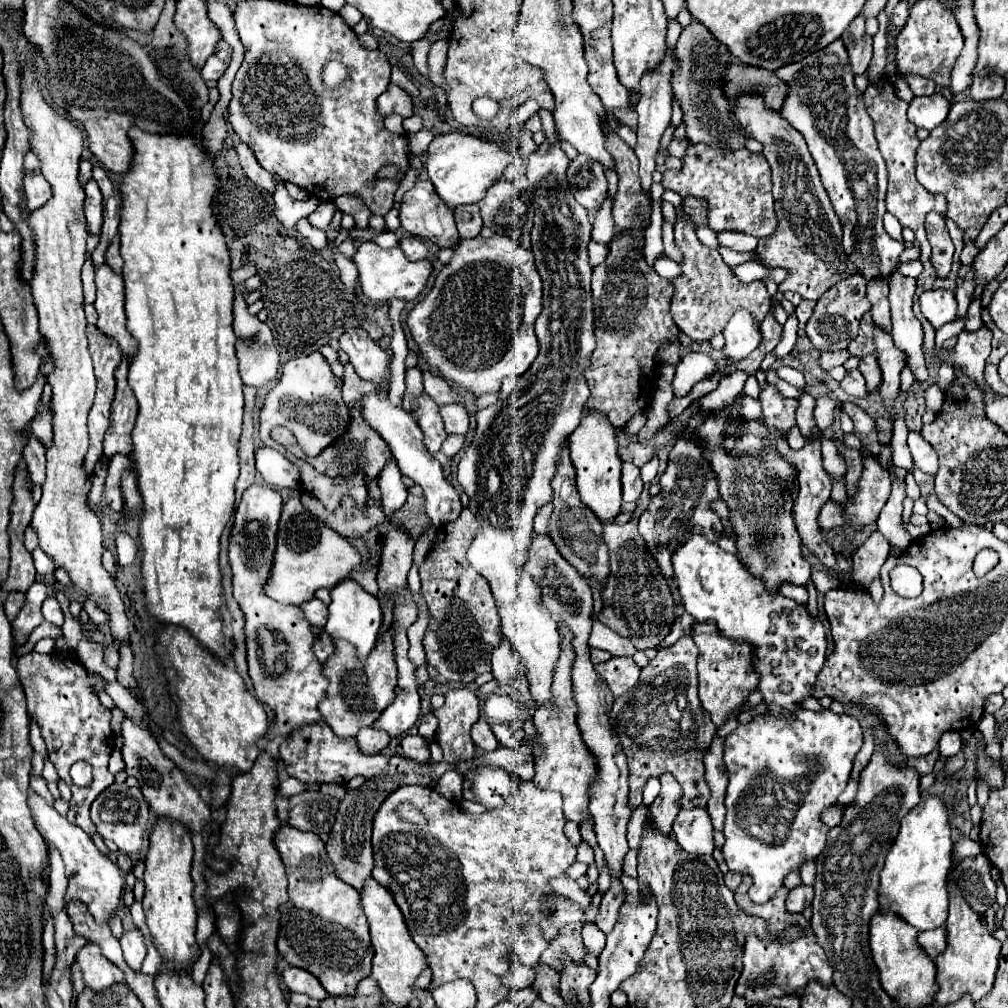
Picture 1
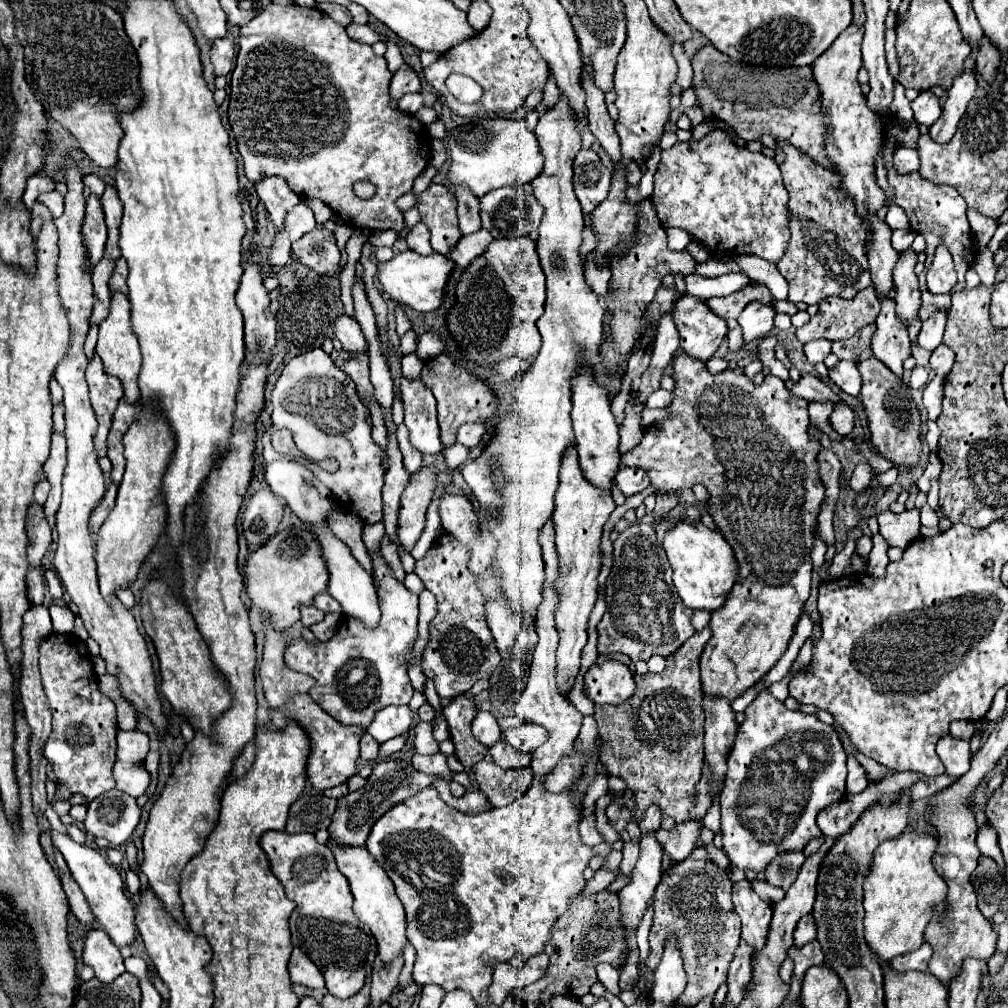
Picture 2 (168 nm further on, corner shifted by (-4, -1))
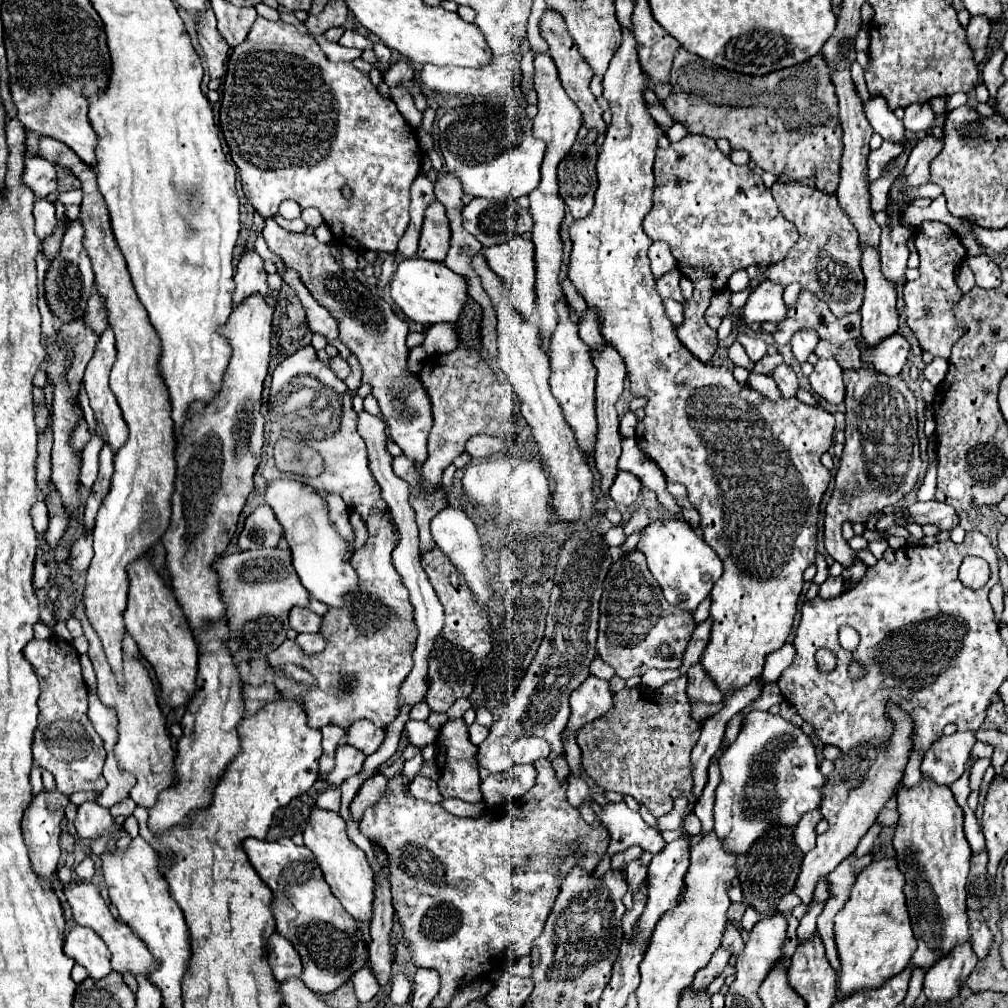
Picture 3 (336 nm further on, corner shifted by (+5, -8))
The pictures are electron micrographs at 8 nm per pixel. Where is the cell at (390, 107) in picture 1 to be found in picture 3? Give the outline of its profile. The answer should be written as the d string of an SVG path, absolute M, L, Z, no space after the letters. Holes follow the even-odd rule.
M399 61L399 63L391 65L391 67L383 73L383 81L385 81L387 87L403 85L403 83L407 83L411 77L413 77L413 69L411 69L405 61Z

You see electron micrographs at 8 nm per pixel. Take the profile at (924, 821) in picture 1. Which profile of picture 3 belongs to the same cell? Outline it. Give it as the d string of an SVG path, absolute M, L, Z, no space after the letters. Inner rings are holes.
M895 857L877 859L857 875L845 907L835 917L835 943L841 959L839 989L845 997L883 985L911 963L917 941L913 937L903 887L905 875L899 871Z

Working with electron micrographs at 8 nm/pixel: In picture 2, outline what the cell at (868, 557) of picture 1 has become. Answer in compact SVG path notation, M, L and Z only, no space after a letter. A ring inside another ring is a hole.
M890 510L880 512L878 516L880 534L890 546L906 548L914 538L920 536L920 510L904 510L902 514L894 514Z

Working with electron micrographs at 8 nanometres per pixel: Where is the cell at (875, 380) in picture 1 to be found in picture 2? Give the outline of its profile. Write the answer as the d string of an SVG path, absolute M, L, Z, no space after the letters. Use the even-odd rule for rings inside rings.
M874 356L868 360L858 362L858 370L862 376L862 390L860 390L860 400L868 416L868 430L870 430L870 440L878 448L878 452L894 464L894 468L906 468L912 470L918 460L920 460L920 450L922 450L922 422L920 422L920 412L922 404L912 400L912 390L908 384L898 378L892 370L888 370L880 360Z

